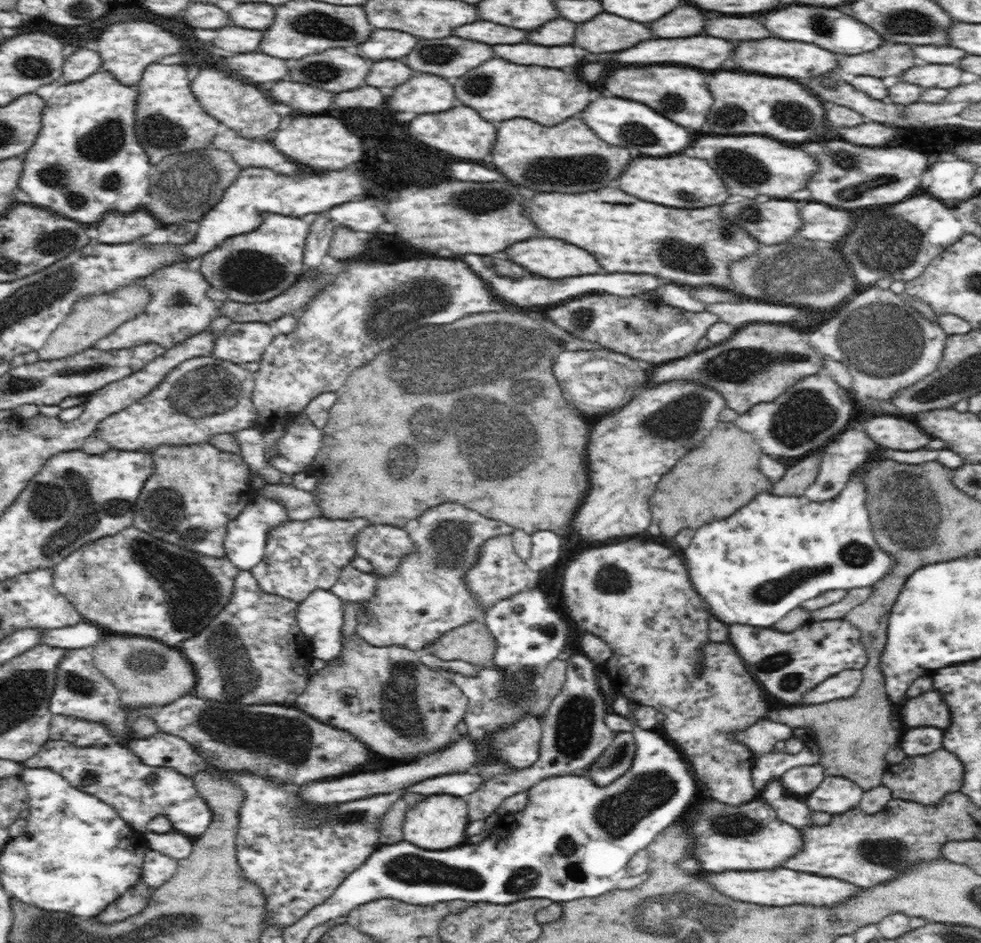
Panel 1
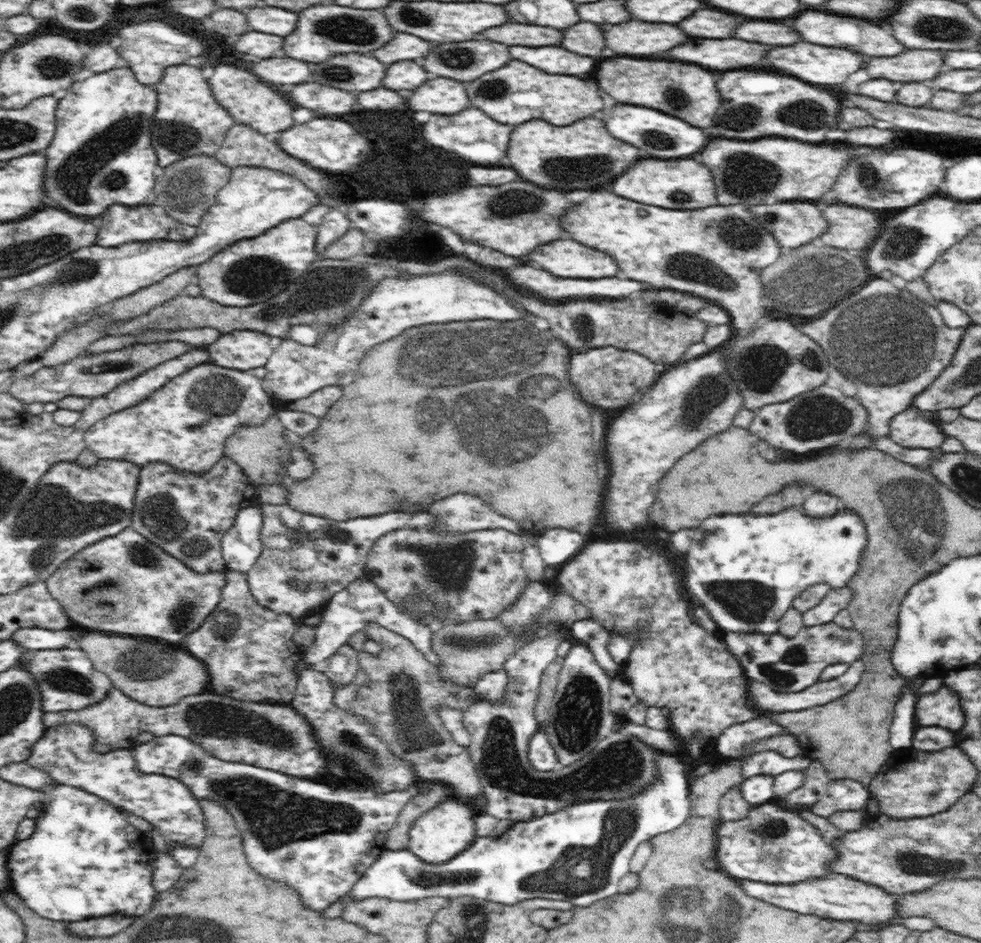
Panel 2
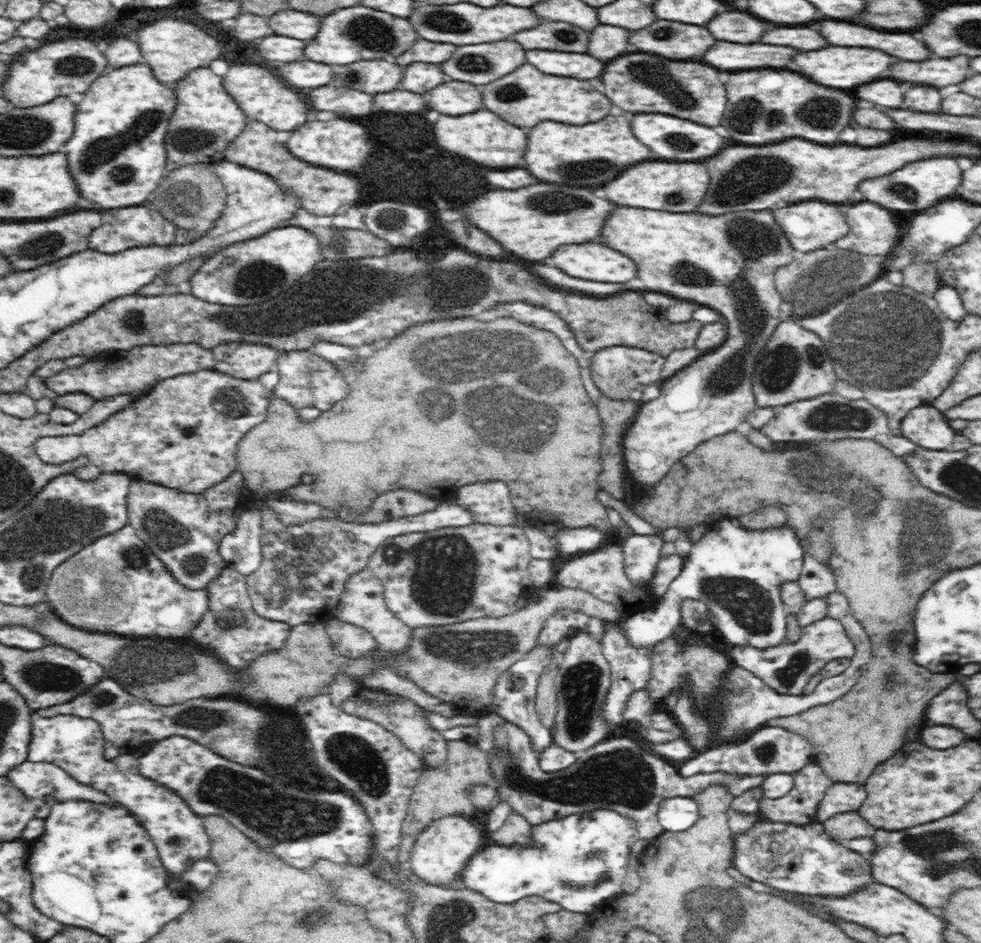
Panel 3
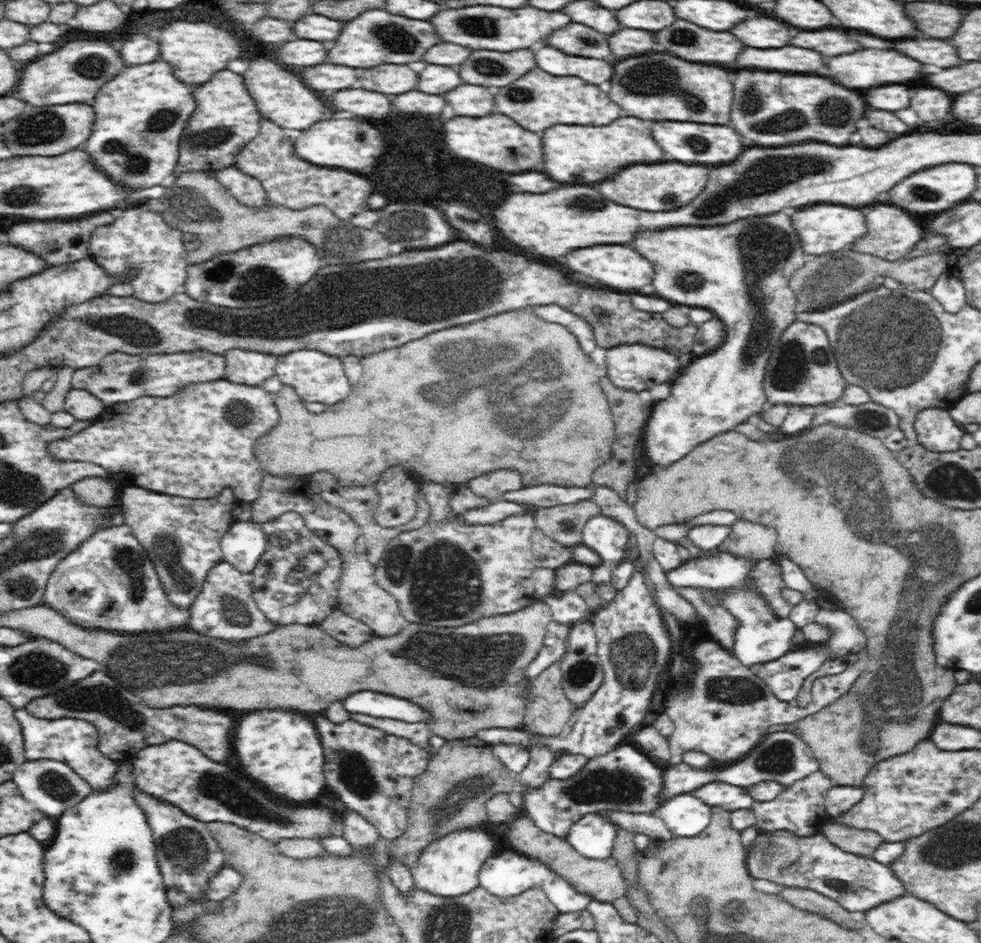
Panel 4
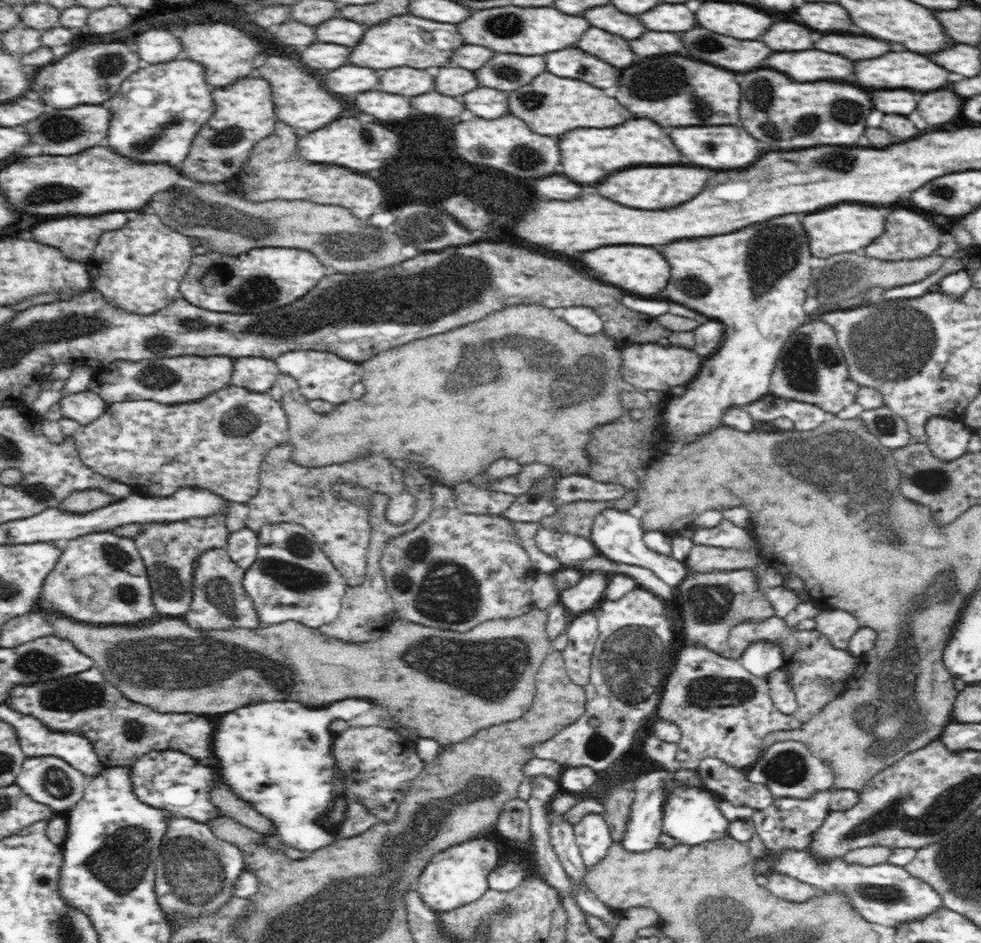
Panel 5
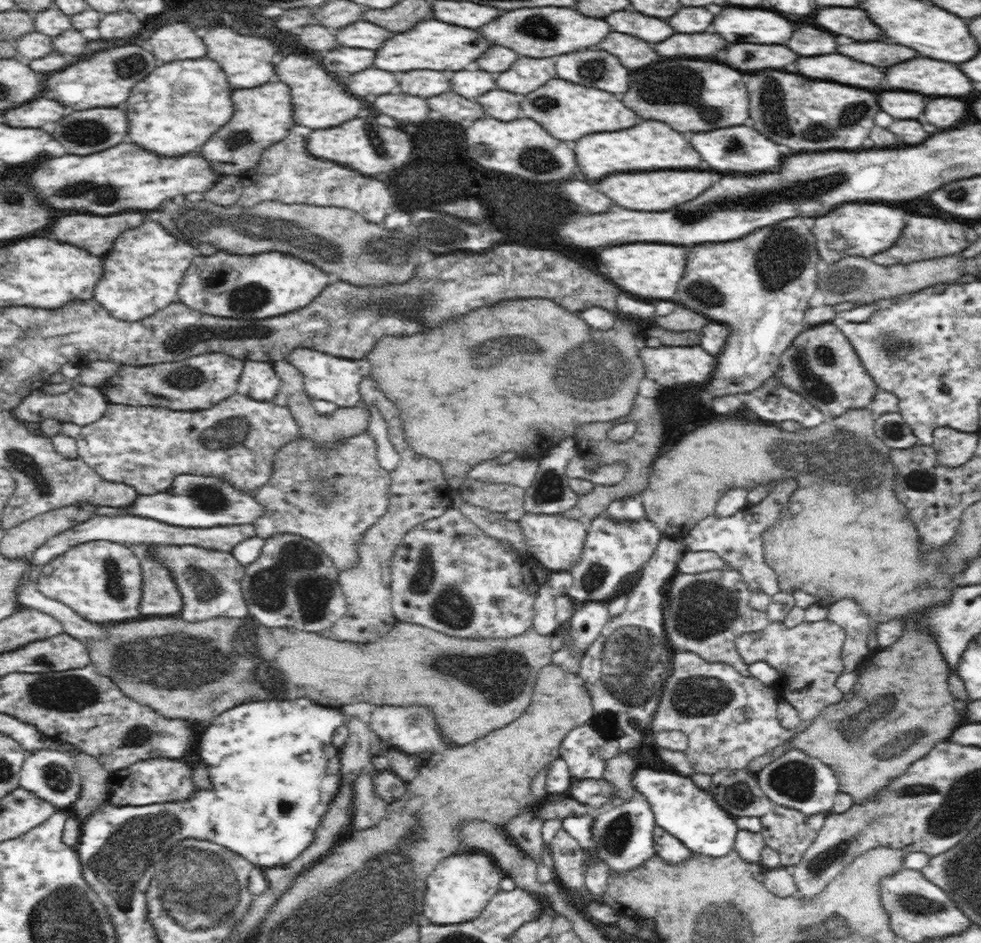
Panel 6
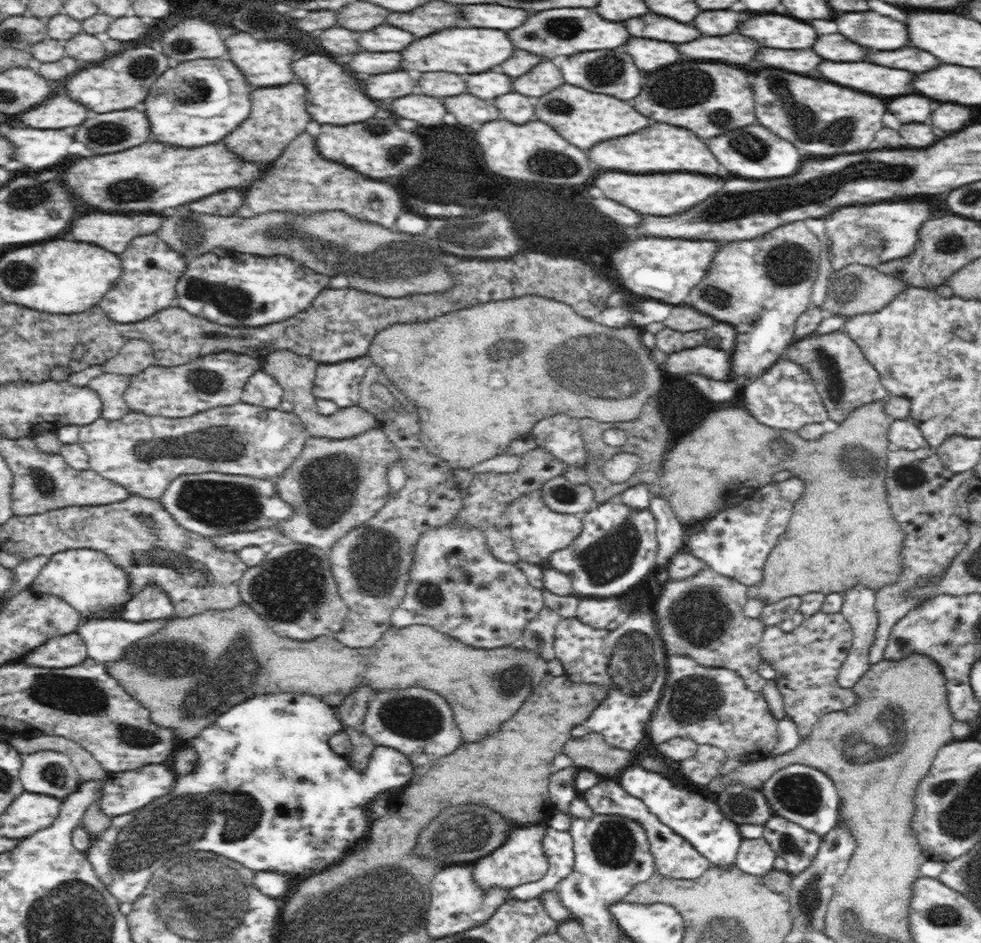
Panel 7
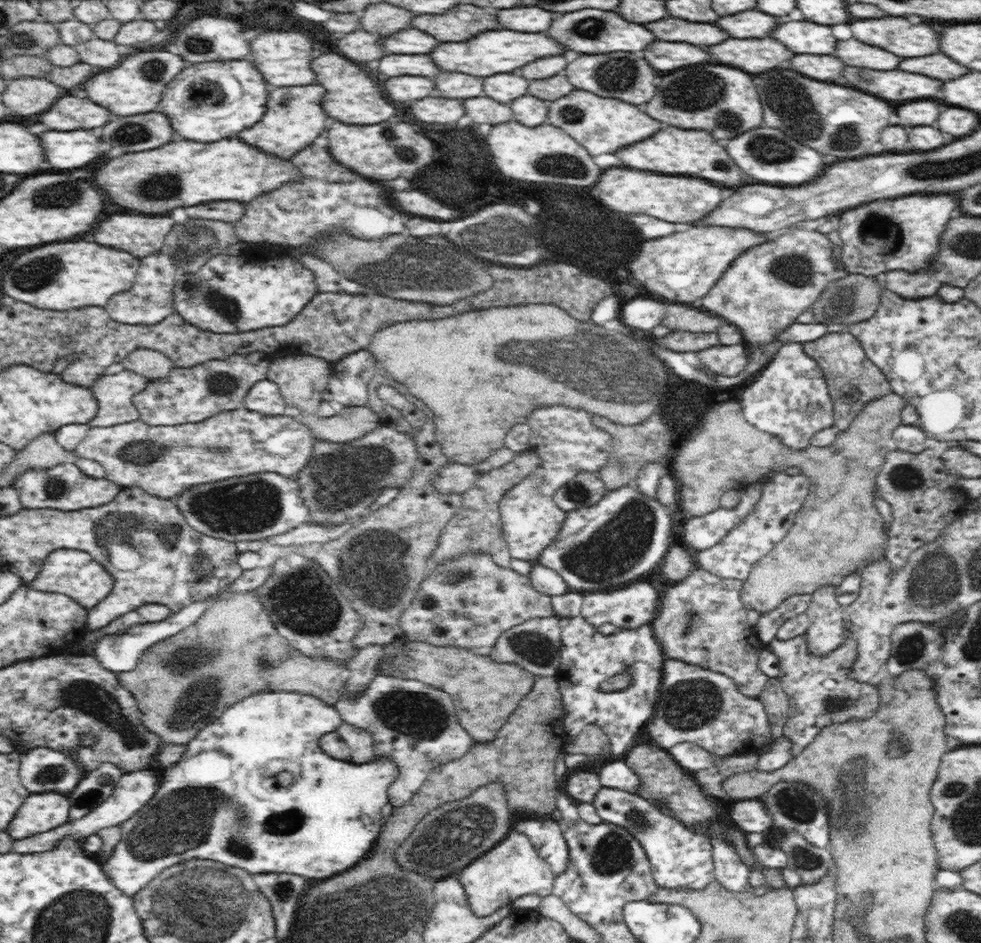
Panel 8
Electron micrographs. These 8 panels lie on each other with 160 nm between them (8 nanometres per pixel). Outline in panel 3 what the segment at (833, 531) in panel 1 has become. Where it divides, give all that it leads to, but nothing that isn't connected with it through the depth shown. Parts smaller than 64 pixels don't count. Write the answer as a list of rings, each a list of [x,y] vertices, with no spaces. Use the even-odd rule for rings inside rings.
[[[724,518],[710,526],[714,528],[693,543],[682,572],[670,583],[661,604],[635,622],[620,626],[631,648],[652,648],[672,635],[677,628],[674,624],[681,623],[682,602],[691,599],[702,601],[709,609],[720,640],[726,640],[718,644],[764,650],[786,640],[787,613],[780,595],[781,583],[797,582],[802,574],[805,556],[797,532],[785,524],[764,530],[742,528],[736,518]]]

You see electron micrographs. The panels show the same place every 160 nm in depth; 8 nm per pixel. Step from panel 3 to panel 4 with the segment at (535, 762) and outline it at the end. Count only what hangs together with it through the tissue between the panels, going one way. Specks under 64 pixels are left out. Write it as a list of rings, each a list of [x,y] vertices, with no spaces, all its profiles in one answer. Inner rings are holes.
[[[624,744],[623,747],[616,747],[607,755],[588,759],[585,768],[582,768],[582,771],[579,771],[576,775],[571,776],[570,779],[560,780],[550,777],[542,782],[542,786],[532,786],[532,788],[525,788],[523,784],[519,787],[519,782],[517,782],[517,790],[520,791],[523,799],[521,808],[523,808],[524,815],[530,817],[530,820],[541,831],[565,839],[572,823],[590,813],[620,811],[632,814],[656,814],[662,804],[670,799],[663,794],[665,772],[660,766],[656,766],[648,756],[640,754],[634,746]],[[724,781],[702,784],[690,793],[710,806],[721,806],[731,811],[738,810],[738,808],[751,808],[754,802],[754,798],[749,795],[746,788]]]

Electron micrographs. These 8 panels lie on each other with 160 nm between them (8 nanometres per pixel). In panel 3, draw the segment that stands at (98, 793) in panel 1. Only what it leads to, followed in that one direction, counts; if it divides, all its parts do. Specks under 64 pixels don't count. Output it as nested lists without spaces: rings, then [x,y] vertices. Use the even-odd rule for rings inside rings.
[[[34,715],[32,719],[34,722],[32,722],[28,761],[32,763],[47,761],[49,764],[58,765],[59,768],[64,769],[68,775],[72,776],[74,780],[80,781],[80,784],[91,785],[92,788],[108,795],[118,804],[124,805],[146,829],[168,874],[180,875],[195,860],[208,859],[211,840],[207,835],[202,817],[197,815],[176,792],[169,790],[168,787],[161,786],[160,783],[156,783],[152,779],[142,776],[139,763],[137,762],[137,755],[128,754],[107,759],[104,756],[103,732],[96,720],[72,715],[58,715],[52,718]]]

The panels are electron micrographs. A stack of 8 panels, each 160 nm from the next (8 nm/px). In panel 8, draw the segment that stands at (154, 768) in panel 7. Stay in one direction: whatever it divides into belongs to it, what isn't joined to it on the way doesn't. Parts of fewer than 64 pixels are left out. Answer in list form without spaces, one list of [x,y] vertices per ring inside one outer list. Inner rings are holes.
[[[153,768],[123,773],[119,782],[115,784],[112,794],[100,806],[96,805],[92,808],[86,816],[80,817],[71,823],[66,822],[58,828],[48,830],[48,832],[28,838],[13,839],[12,844],[10,844],[10,851],[18,854],[44,852],[44,850],[50,850],[55,846],[55,843],[64,838],[76,839],[78,843],[82,843],[83,839],[96,835],[96,832],[103,828],[120,825],[124,820],[132,818],[145,804],[148,804],[148,801],[156,794],[160,783],[160,776]]]

